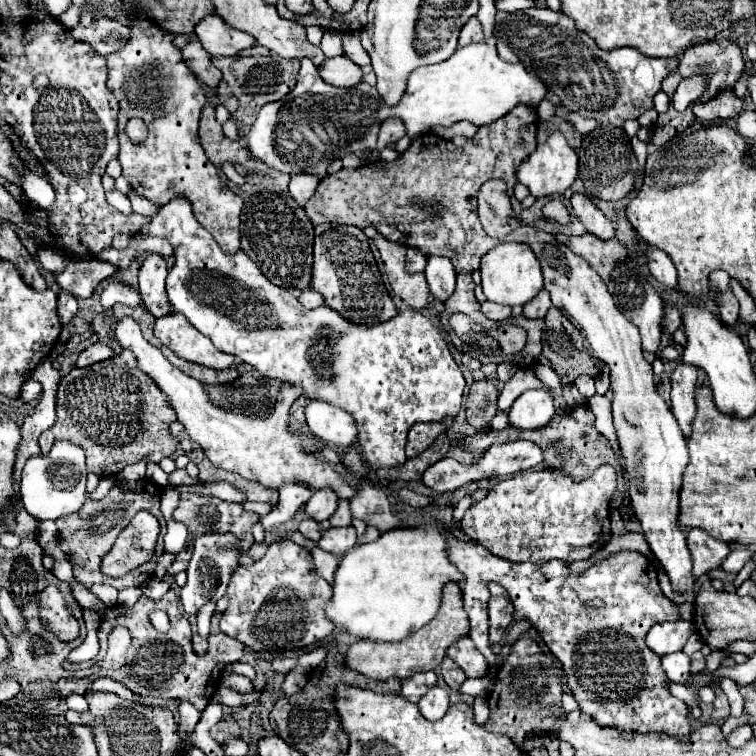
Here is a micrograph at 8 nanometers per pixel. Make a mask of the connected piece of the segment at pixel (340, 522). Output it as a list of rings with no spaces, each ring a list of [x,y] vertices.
[[[339,500],[339,506],[335,510],[335,514],[329,518],[331,526],[349,526],[351,524],[351,516],[349,516],[349,502],[347,500]]]

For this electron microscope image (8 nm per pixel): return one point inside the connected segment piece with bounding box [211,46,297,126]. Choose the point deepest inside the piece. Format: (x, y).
(257, 76)

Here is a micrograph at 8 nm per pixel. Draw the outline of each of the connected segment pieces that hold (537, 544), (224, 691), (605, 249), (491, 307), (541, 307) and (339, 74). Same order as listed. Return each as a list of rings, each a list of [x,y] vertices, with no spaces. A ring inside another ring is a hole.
[[[613,466],[597,468],[593,476],[579,482],[565,470],[527,470],[515,478],[497,482],[481,502],[465,512],[461,530],[473,542],[495,552],[495,556],[513,562],[543,564],[553,558],[563,562],[585,560],[611,538],[609,502],[615,488],[617,474]]]
[[[219,688],[217,694],[215,694],[215,700],[219,704],[225,704],[225,706],[243,706],[243,704],[249,704],[253,700],[257,700],[257,694],[251,692],[247,696],[241,696],[239,692],[235,690],[229,690],[229,688]]]
[[[593,234],[569,236],[565,244],[571,252],[581,256],[593,270],[597,270],[603,280],[609,278],[609,274],[617,262],[627,258],[625,246],[617,244],[615,240],[607,240],[607,242],[597,240]]]
[[[483,302],[481,304],[481,312],[489,318],[489,320],[505,320],[511,316],[511,308],[509,306],[501,306],[495,302]]]
[[[543,288],[531,302],[523,306],[523,316],[525,318],[545,318],[549,306],[551,306],[551,298],[549,298],[549,292]]]
[[[335,56],[325,60],[319,66],[319,76],[331,84],[331,86],[339,86],[339,88],[351,88],[355,84],[361,82],[361,68],[351,62],[347,56]]]

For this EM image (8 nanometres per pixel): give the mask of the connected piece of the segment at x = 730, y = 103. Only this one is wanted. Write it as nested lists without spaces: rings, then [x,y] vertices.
[[[719,92],[709,104],[695,104],[693,112],[703,122],[729,120],[735,118],[743,110],[743,102],[737,100],[735,92]]]

